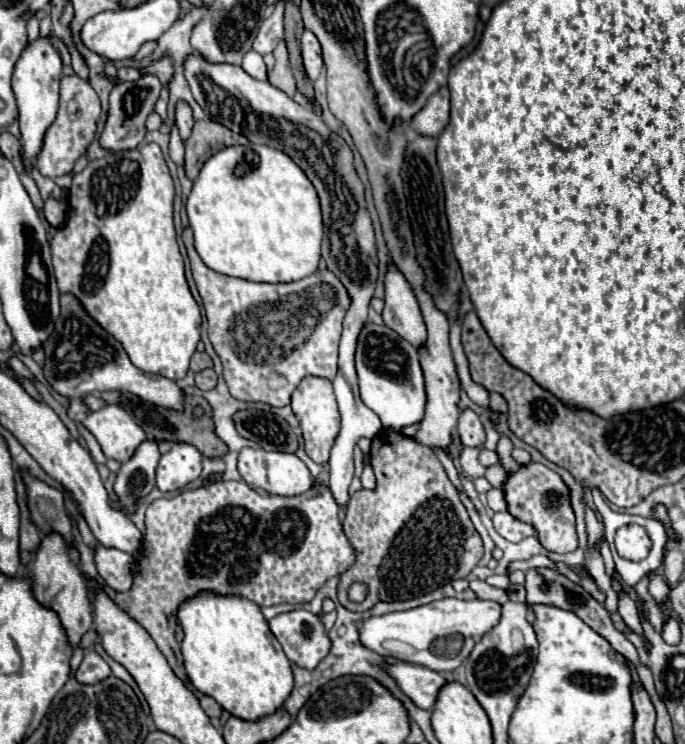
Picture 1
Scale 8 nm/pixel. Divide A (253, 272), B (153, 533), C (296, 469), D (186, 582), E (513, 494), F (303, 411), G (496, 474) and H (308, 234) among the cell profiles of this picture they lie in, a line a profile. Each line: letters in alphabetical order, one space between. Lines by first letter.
A H
B D
C
E
F
G

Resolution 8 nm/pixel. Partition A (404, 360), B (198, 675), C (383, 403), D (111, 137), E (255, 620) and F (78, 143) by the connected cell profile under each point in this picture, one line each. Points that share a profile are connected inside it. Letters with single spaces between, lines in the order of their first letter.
A C
B E
D
F

